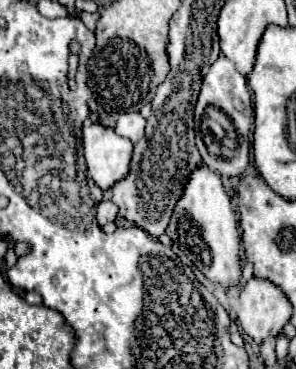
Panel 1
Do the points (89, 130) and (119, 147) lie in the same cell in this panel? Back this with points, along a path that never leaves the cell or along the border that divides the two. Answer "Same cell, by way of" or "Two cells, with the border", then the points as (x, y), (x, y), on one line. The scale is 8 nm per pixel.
Same cell, by way of (104, 140)

